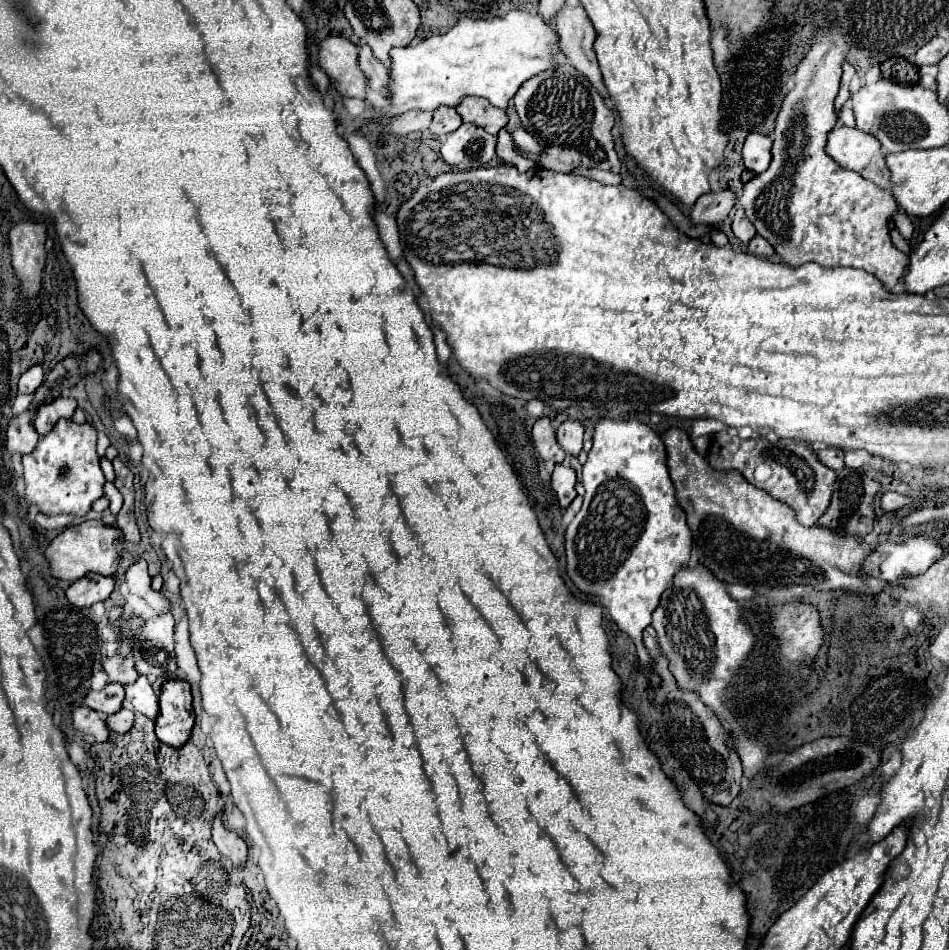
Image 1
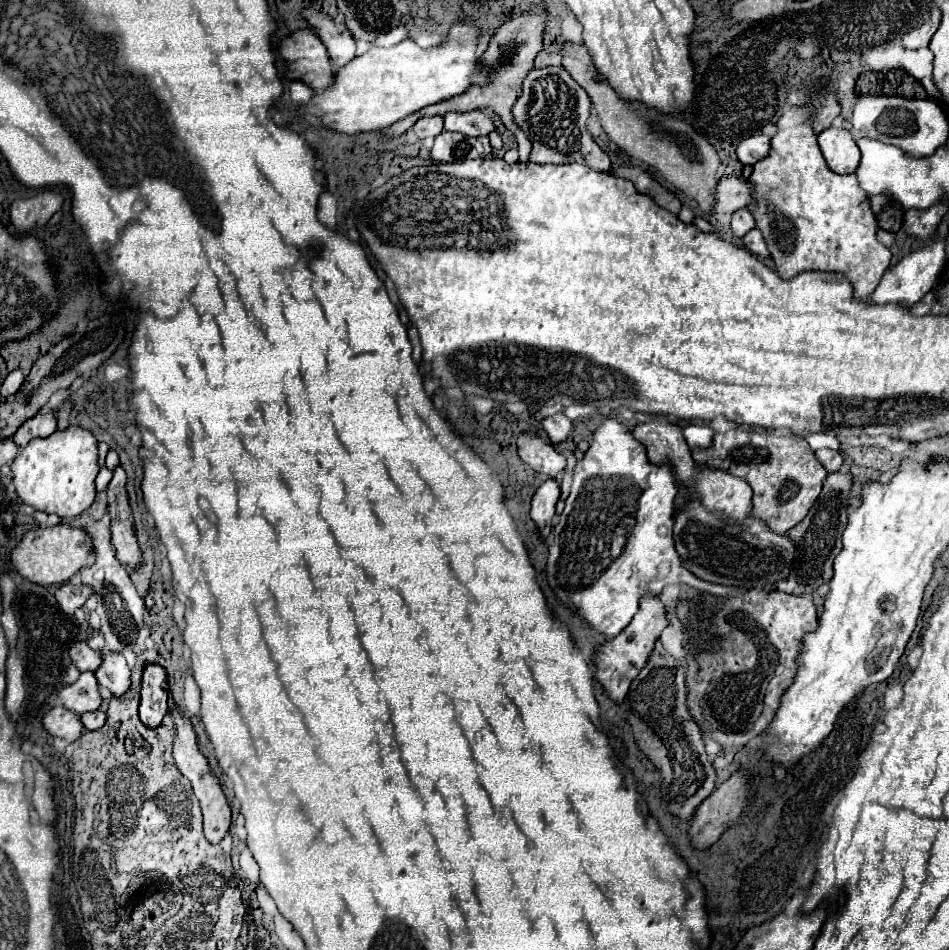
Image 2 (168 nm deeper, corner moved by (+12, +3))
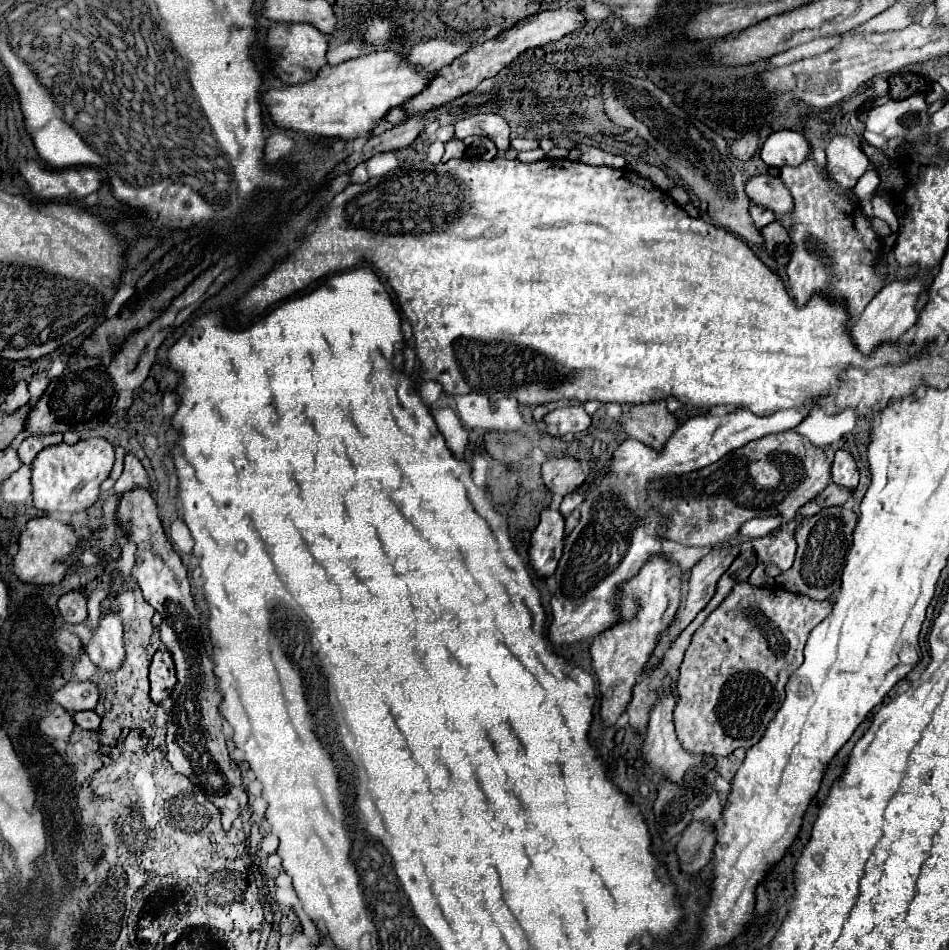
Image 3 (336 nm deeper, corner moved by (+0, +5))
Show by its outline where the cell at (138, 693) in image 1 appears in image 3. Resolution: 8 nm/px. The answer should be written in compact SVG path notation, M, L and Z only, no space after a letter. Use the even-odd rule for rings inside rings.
M106 612L100 618L100 624L90 630L90 634L90 640L82 642L88 658L106 672L118 670L126 654L122 640L122 620L118 612Z

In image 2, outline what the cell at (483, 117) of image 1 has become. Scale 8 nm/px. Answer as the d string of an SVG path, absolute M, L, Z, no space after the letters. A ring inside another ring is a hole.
M478 108L470 112L448 112L444 116L444 128L466 136L486 136L494 130L494 122L486 110Z

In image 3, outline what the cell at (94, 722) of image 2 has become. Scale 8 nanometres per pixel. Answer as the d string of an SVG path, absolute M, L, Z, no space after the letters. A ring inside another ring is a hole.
M94 710L76 712L76 714L72 714L72 718L74 718L76 726L82 730L96 730L100 726L100 716Z

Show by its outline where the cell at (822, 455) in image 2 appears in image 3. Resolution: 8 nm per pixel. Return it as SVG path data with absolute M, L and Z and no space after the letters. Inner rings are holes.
M846 450L836 452L836 458L834 458L832 470L830 470L830 478L834 484L844 486L848 490L854 490L858 486L858 468L856 468L856 462L850 456L850 452L846 452Z

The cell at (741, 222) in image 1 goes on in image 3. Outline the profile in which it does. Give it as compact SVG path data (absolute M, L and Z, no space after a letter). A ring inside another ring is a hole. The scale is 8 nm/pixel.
M758 204L750 206L750 216L752 216L756 228L764 228L766 224L770 224L770 222L776 220L776 214L772 210L768 210L764 206L758 206Z

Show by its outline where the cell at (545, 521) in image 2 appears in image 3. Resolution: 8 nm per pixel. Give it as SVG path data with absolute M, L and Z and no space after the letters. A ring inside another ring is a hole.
M544 508L536 530L532 532L528 558L538 578L550 578L562 556L564 518L558 510Z

